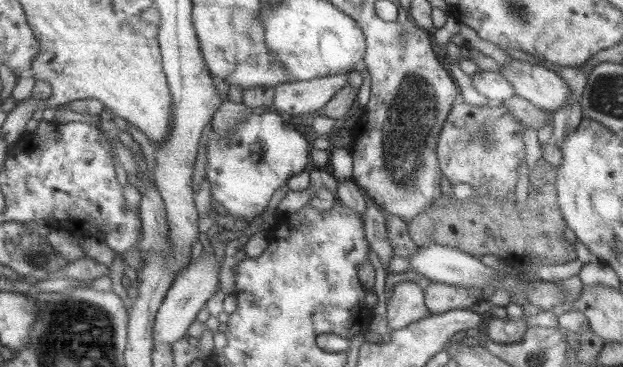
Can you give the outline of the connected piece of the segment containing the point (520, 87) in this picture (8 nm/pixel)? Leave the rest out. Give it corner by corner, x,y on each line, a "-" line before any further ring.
512,60
500,67
516,95
546,112
556,112
570,100
570,85
546,67

